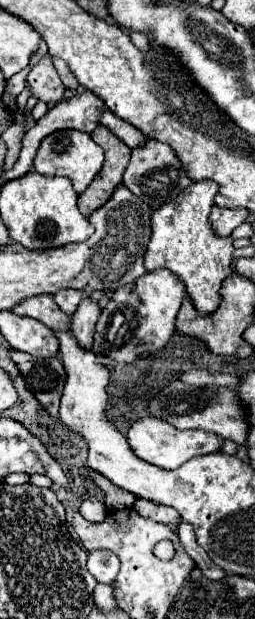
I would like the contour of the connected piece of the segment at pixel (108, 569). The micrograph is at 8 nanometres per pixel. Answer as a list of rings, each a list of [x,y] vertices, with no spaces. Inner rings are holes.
[[[102,549],[102,551],[88,553],[88,571],[96,577],[98,583],[112,585],[118,569],[120,569],[120,559],[114,551]]]

